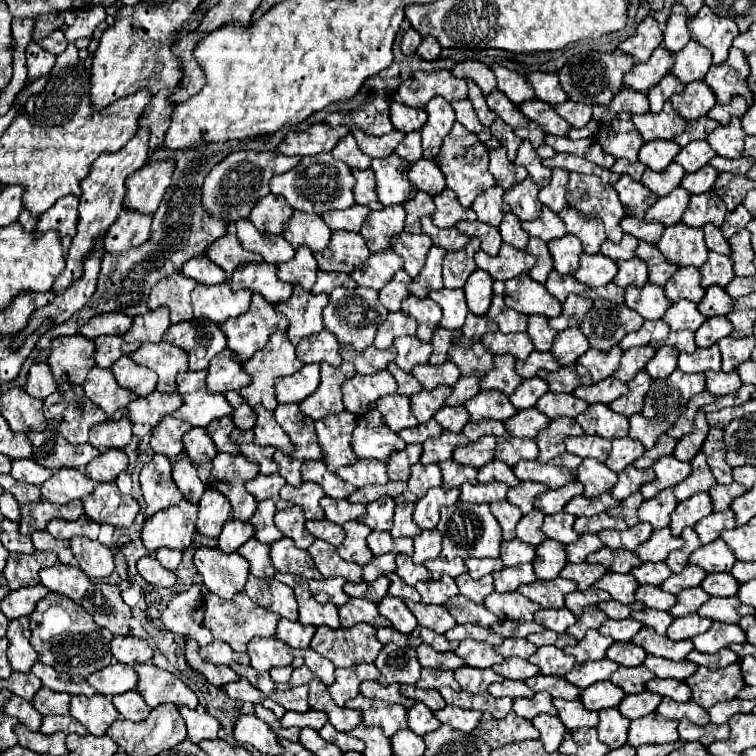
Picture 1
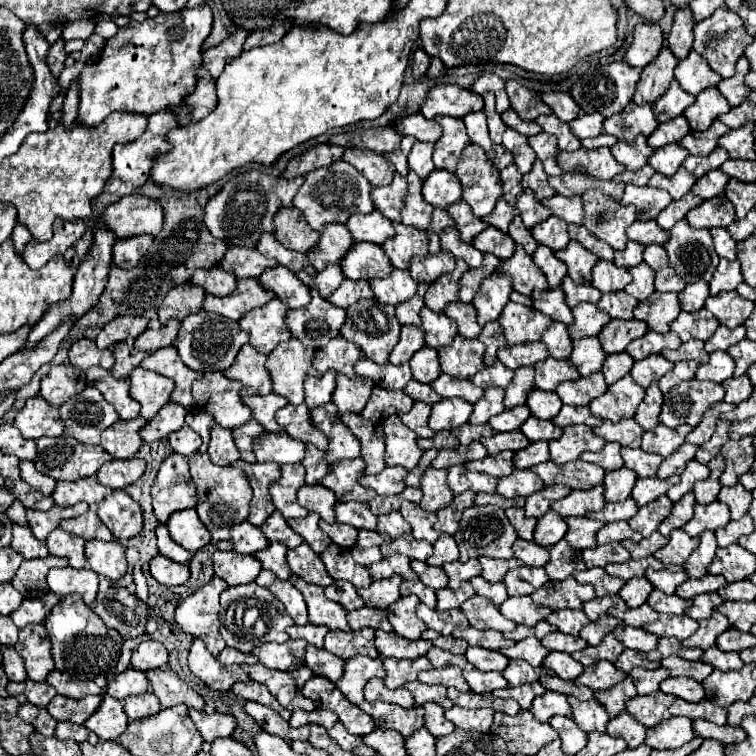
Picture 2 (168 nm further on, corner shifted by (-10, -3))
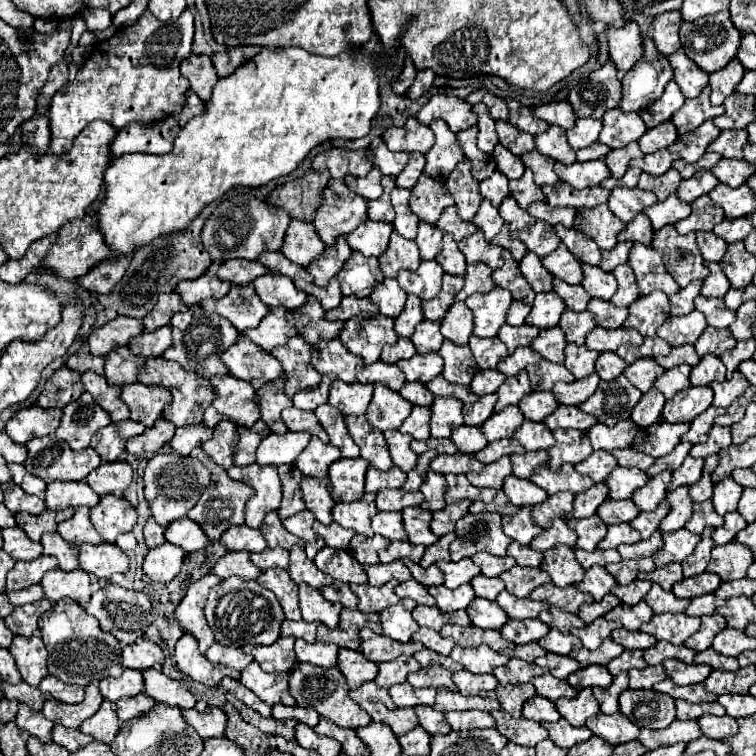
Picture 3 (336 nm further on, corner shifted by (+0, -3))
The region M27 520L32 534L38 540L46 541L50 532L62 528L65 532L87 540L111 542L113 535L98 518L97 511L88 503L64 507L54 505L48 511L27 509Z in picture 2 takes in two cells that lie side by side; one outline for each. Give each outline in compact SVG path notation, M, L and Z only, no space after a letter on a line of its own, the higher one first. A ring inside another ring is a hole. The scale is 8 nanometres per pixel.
M79 503L64 508L54 505L48 511L27 509L28 525L35 538L46 541L50 532L59 528L62 520L82 516L89 512L90 507L88 503Z
M92 507L82 516L62 520L59 527L85 541L97 539L111 542L113 540L112 533L98 518L97 511Z

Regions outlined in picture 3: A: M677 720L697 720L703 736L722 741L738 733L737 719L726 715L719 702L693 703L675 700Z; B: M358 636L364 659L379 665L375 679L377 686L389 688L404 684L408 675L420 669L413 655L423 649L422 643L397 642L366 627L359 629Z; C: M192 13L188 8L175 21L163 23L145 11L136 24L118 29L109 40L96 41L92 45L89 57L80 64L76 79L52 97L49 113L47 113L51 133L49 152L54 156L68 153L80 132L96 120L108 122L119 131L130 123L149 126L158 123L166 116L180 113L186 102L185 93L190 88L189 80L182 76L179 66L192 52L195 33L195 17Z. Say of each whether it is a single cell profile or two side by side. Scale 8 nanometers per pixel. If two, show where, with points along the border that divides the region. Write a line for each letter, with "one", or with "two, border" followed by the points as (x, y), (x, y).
A: two, border (725, 715), (705, 714), (698, 720)
B: two, border (412, 656), (398, 655), (394, 659), (383, 661), (379, 665)
C: one

